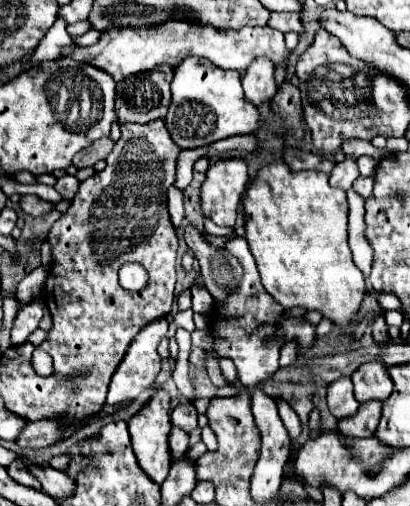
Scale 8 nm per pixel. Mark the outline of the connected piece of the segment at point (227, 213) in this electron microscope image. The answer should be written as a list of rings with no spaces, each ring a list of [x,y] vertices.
[[[233,155],[219,159],[207,171],[201,187],[201,209],[221,227],[233,227],[243,189],[247,187],[247,159]]]

